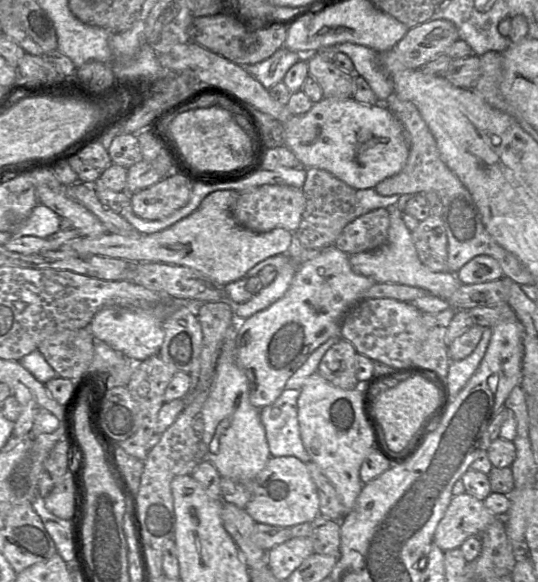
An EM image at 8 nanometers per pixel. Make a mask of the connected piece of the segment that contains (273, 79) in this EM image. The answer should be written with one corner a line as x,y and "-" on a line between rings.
282,47
261,62
241,66
266,89
269,89
274,84
282,82
286,72
298,61
297,52

